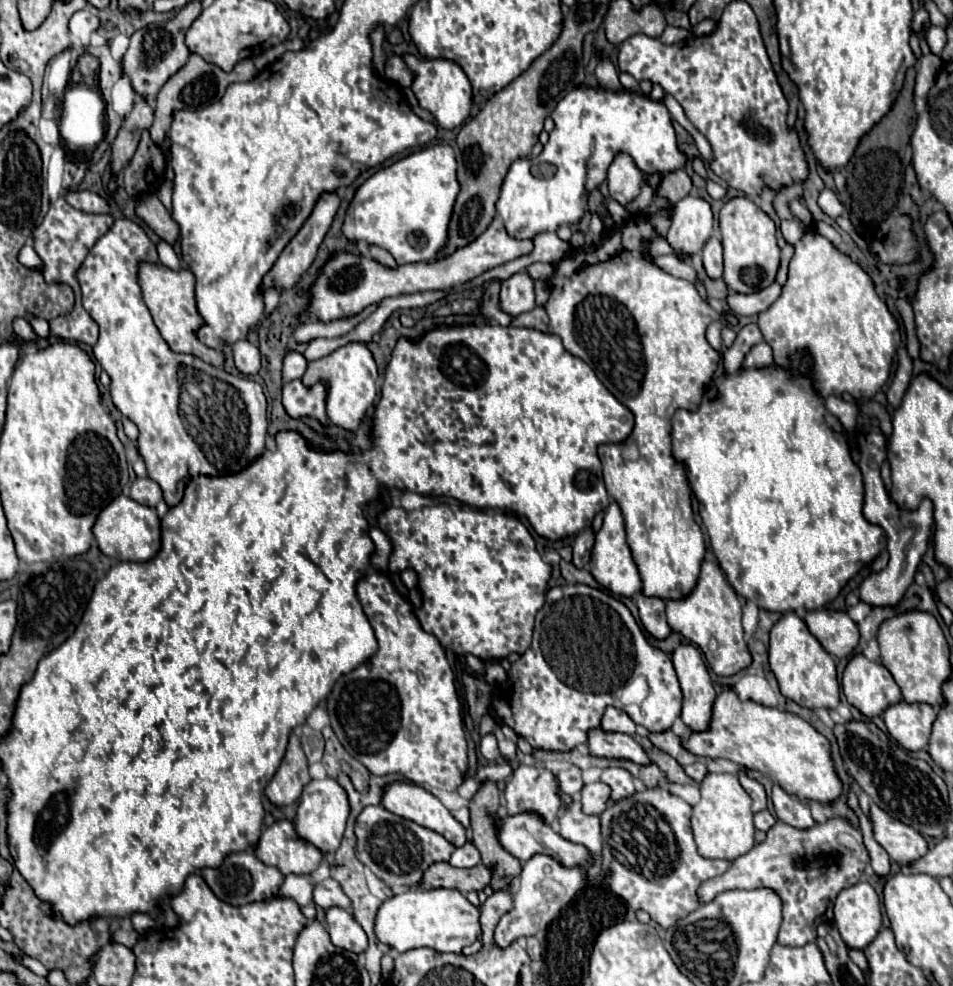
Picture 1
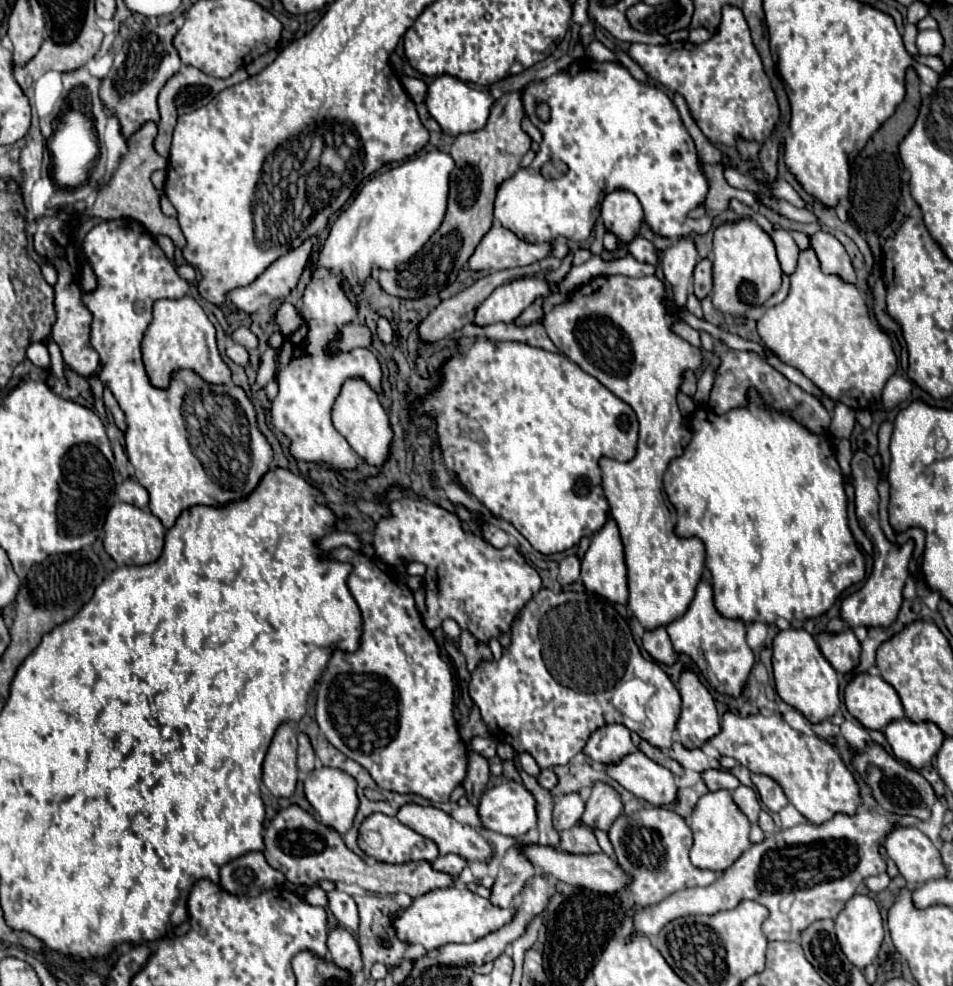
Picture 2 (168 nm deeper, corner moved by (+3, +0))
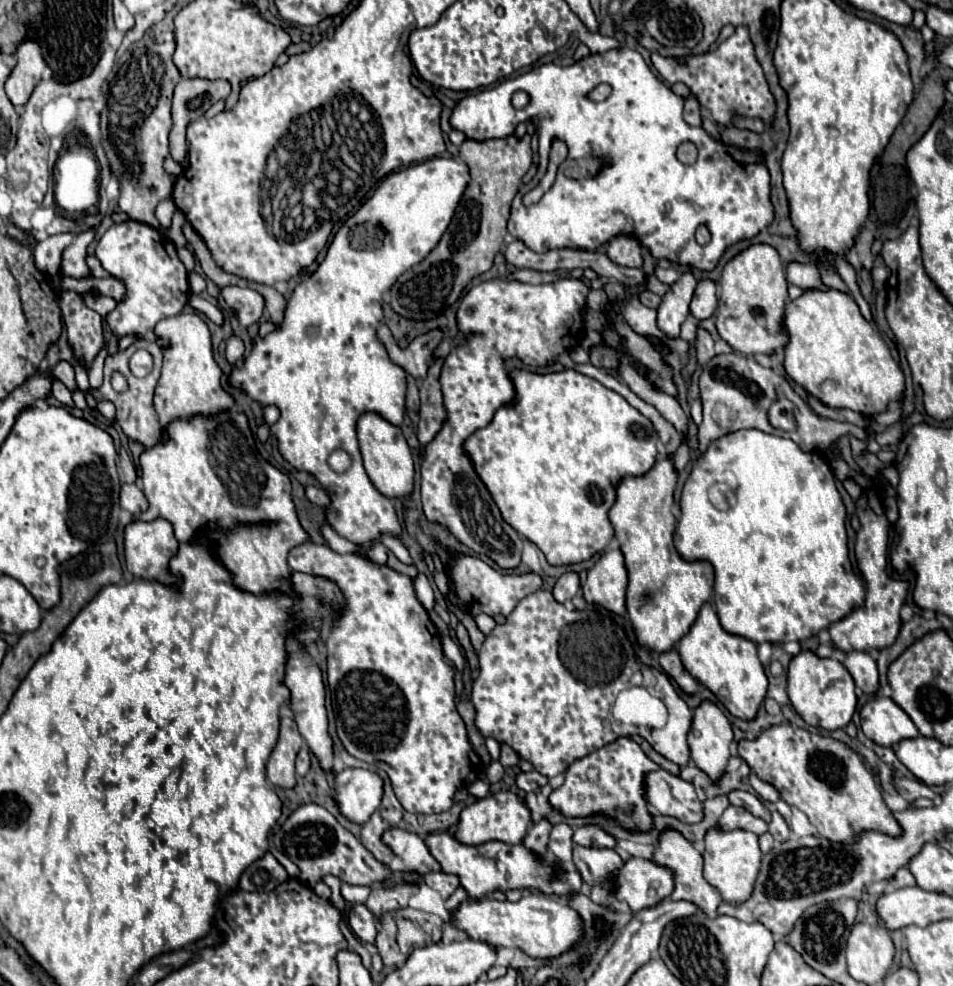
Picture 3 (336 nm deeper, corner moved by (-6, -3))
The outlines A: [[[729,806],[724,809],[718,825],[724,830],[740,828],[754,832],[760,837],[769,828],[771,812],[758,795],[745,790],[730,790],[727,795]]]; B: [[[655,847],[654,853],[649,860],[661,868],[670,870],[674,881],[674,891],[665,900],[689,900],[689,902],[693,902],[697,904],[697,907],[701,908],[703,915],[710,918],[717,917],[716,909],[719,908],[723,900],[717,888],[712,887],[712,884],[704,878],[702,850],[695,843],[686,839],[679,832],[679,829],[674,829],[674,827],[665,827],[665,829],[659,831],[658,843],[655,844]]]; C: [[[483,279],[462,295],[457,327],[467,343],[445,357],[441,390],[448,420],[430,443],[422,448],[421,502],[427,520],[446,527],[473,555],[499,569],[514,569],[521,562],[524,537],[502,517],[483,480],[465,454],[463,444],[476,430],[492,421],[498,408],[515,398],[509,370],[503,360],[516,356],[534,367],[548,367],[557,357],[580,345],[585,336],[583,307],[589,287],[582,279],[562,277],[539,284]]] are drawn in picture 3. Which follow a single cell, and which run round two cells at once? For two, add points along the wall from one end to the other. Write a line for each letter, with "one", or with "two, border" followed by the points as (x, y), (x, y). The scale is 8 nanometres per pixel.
A: two, border (729, 804), (740, 805), (768, 823)
B: one
C: one

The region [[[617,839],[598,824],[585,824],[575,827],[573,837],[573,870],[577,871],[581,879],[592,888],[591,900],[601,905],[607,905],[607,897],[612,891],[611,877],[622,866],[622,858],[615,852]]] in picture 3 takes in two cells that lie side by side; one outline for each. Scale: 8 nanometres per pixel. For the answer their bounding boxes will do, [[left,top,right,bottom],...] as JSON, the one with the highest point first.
[[573,824,616,849],[573,844,622,905]]

